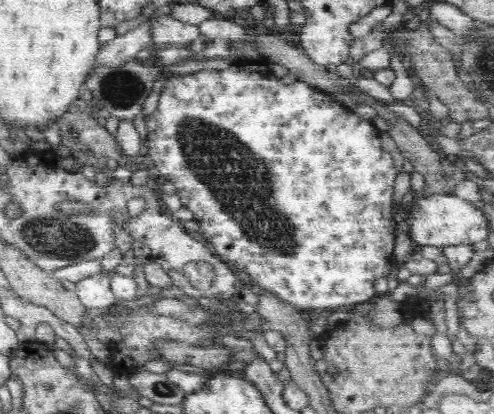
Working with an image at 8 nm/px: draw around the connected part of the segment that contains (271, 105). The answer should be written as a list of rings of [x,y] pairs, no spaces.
[[[246,61],[246,62],[235,62],[227,69],[222,70],[200,70],[192,74],[178,74],[174,75],[171,78],[168,78],[164,84],[164,89],[160,95],[160,100],[157,106],[157,109],[151,113],[146,118],[147,123],[147,139],[145,142],[144,155],[146,159],[154,161],[153,172],[159,175],[164,175],[168,181],[174,183],[177,194],[179,195],[181,202],[183,203],[188,210],[194,213],[194,221],[200,225],[200,231],[204,235],[204,239],[208,239],[216,251],[216,255],[222,255],[226,257],[224,261],[232,263],[232,267],[236,269],[244,269],[250,277],[252,277],[255,284],[257,284],[260,289],[268,290],[272,292],[278,300],[290,304],[292,308],[300,309],[332,309],[332,307],[340,307],[340,305],[352,305],[352,303],[362,304],[362,301],[369,302],[376,299],[379,295],[375,291],[375,281],[379,277],[384,277],[387,279],[392,279],[394,274],[393,268],[396,265],[394,259],[394,243],[396,243],[396,227],[398,222],[394,222],[394,186],[395,179],[397,178],[398,170],[394,168],[392,161],[392,156],[390,153],[386,152],[382,148],[382,143],[380,142],[380,132],[376,129],[372,121],[364,120],[354,114],[353,111],[344,107],[334,100],[330,94],[319,92],[310,87],[310,84],[304,83],[303,81],[297,80],[292,83],[292,85],[282,85],[278,81],[278,77],[272,73],[272,70],[268,69],[266,61]]]

